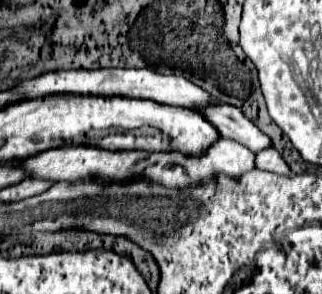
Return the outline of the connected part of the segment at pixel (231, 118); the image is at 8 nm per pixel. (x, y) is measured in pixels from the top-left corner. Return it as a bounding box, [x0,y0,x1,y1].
[202,104,272,154]

